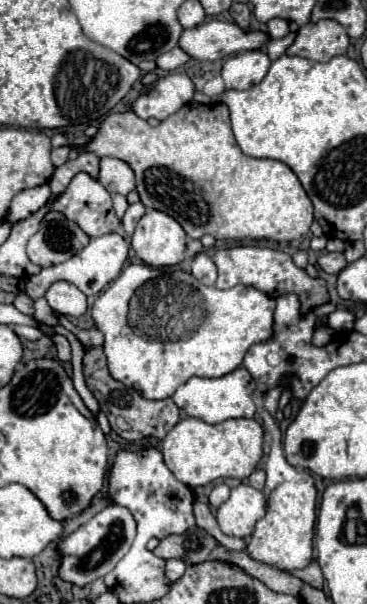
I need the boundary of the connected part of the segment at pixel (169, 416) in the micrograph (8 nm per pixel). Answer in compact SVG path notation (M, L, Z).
M89 347L83 357L83 373L89 391L95 395L99 401L101 411L107 415L111 429L121 435L125 441L139 441L143 437L157 437L163 439L169 429L179 421L179 407L173 403L173 399L163 399L163 401L149 401L141 397L135 389L129 389L121 383L117 383L109 371L107 371L107 361L103 347Z

